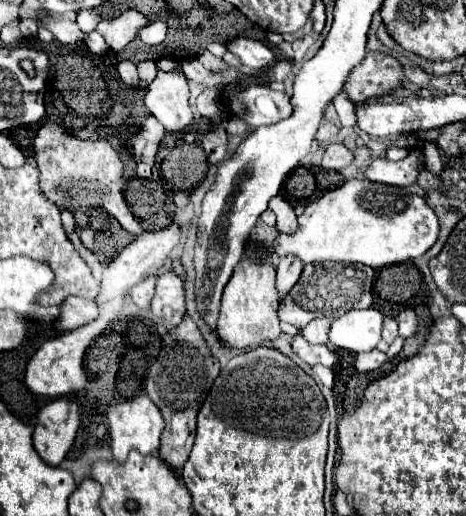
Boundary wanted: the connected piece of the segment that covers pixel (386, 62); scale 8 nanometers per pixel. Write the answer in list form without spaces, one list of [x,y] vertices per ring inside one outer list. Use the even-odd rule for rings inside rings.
[[[369,52],[357,68],[353,68],[349,80],[345,82],[345,90],[355,104],[361,104],[373,96],[391,94],[395,86],[401,86],[403,70],[401,64],[381,52]]]

